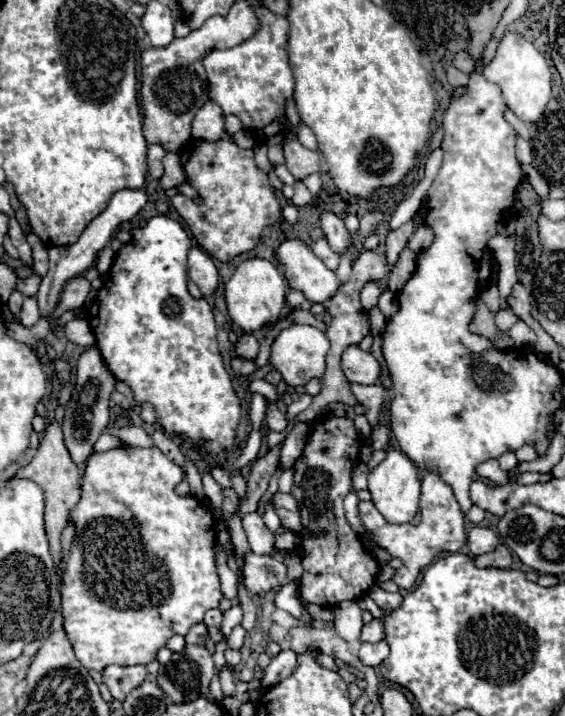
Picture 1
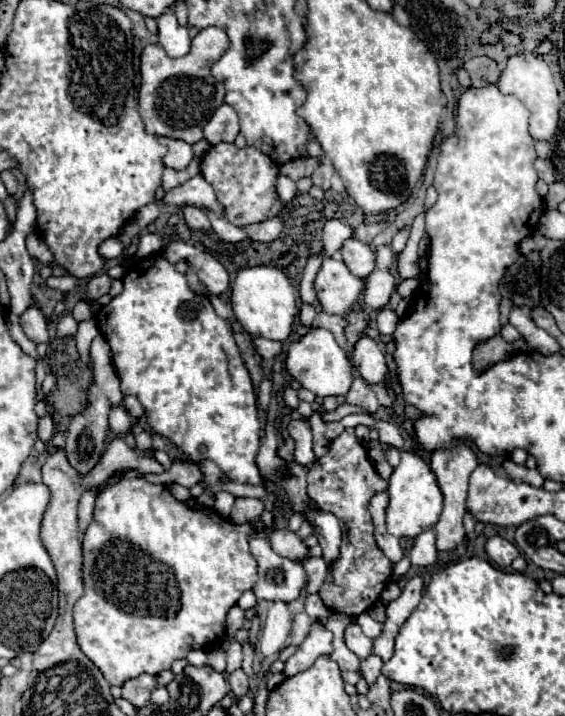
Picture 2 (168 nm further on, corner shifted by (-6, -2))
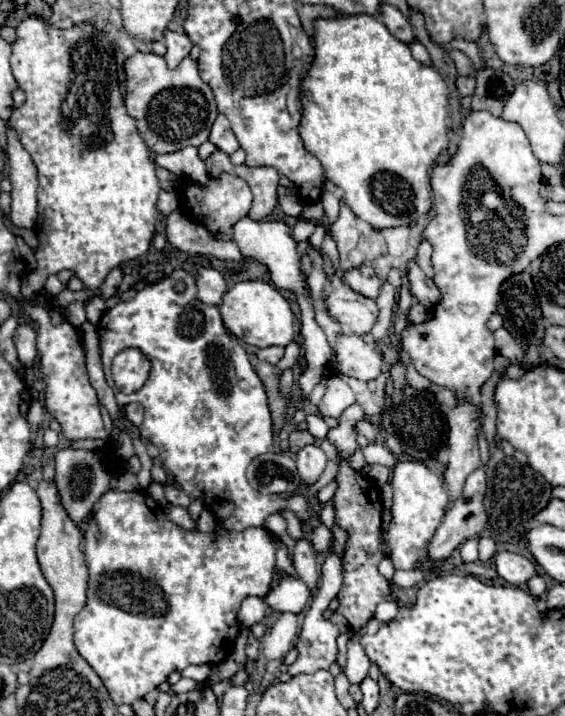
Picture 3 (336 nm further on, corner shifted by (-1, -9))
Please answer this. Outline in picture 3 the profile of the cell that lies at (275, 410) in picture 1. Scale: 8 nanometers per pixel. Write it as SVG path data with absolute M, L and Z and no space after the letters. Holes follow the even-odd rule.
M305 446L297 452L297 470L299 470L299 476L303 478L303 482L307 482L307 484L315 482L323 474L325 464L327 464L327 458L325 458L323 450L317 446Z

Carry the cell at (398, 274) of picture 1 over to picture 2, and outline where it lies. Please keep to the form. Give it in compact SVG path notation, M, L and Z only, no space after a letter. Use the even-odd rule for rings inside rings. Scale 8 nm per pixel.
M406 279L406 281L402 281L400 285L398 285L398 295L400 297L412 297L414 295L414 291L420 287L420 279Z

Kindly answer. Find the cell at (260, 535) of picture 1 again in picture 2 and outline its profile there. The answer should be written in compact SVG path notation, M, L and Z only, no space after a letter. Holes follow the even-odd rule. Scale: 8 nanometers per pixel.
M274 529L274 531L270 531L268 541L270 541L272 549L278 555L286 557L286 559L294 559L294 561L300 561L300 563L310 559L310 549L306 547L304 539L300 539L290 529Z

